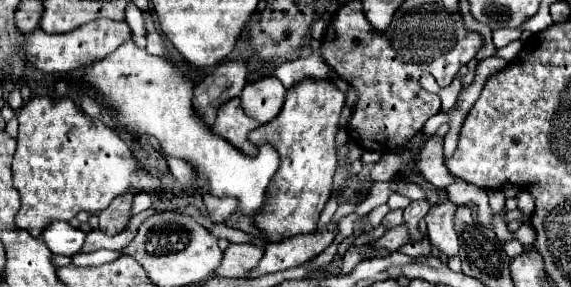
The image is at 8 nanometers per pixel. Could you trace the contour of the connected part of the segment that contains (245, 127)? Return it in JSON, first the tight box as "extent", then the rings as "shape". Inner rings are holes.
{"extent":[214,99,260,153],"shape":[[[230,99],[218,109],[218,117],[214,123],[214,133],[218,133],[222,139],[226,139],[230,145],[240,149],[242,153],[256,153],[256,145],[248,141],[248,133],[256,129],[260,123],[248,117],[242,109],[240,99]]]}

